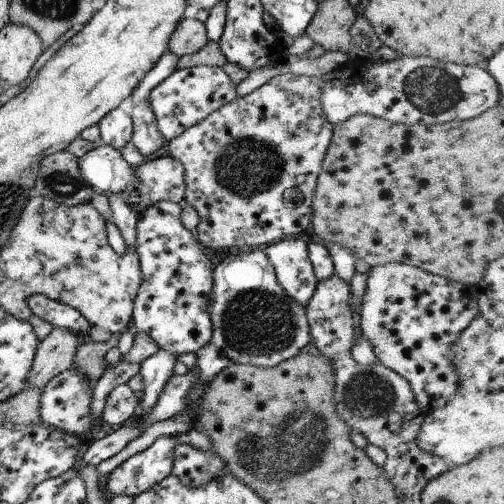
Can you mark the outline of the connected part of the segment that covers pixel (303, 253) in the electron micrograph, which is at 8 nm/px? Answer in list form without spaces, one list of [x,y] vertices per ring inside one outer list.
[[[285,238],[262,248],[274,268],[275,278],[283,292],[303,307],[309,302],[317,282],[307,245],[299,238]]]

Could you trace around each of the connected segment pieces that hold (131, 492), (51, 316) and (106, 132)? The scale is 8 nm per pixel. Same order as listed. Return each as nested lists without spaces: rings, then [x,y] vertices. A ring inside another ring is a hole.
[[[196,428],[189,429],[186,433],[179,435],[161,435],[156,438],[145,450],[134,454],[118,464],[109,474],[107,474],[106,488],[111,494],[125,495],[134,497],[137,494],[151,488],[153,484],[161,482],[169,473],[171,473],[171,464],[173,464],[173,448],[177,442],[187,442],[189,445],[199,448],[199,450],[211,450],[211,438],[207,438],[202,432],[197,432]]]
[[[41,294],[29,296],[27,306],[33,315],[47,321],[52,327],[65,328],[82,339],[88,338],[90,324],[74,308]]]
[[[118,107],[105,114],[98,122],[97,128],[102,144],[115,150],[120,151],[131,140],[130,116]]]

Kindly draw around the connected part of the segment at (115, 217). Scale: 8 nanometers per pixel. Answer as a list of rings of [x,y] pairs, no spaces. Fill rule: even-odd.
[[[110,194],[107,196],[111,210],[111,222],[119,230],[126,248],[135,248],[136,220],[138,215],[125,202],[126,195]]]

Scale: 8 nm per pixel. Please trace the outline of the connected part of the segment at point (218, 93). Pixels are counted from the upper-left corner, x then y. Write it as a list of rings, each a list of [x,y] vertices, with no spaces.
[[[197,65],[194,67],[175,69],[165,80],[162,80],[149,92],[147,106],[154,114],[156,128],[164,140],[179,136],[183,130],[201,122],[207,114],[215,112],[219,106],[231,102],[235,98],[235,85],[216,66]]]

